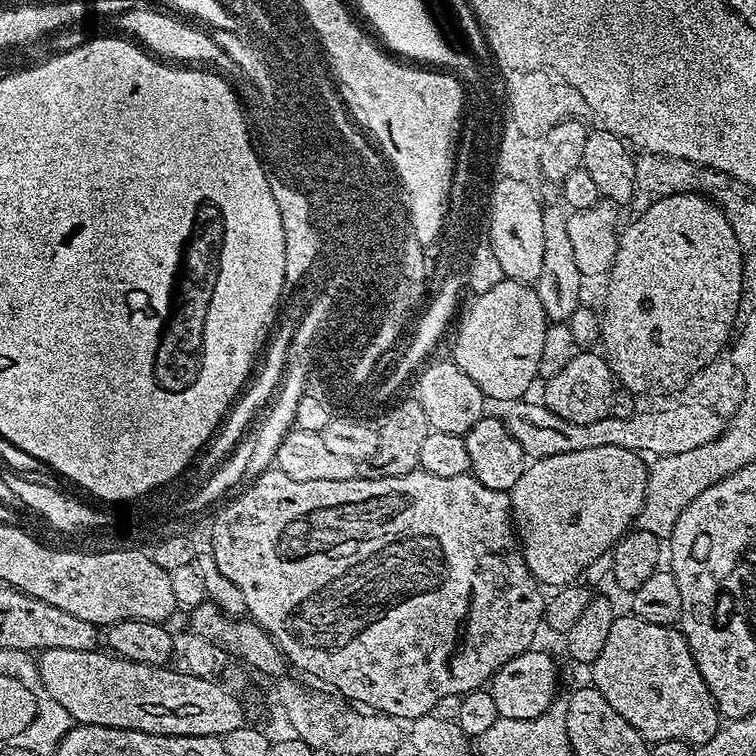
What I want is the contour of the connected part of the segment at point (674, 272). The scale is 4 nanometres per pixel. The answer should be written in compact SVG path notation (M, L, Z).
M678 193L676 196L662 198L632 221L634 221L633 224L624 233L622 231L619 233L616 241L616 257L612 267L606 273L608 293L604 296L599 343L602 346L604 344L603 351L606 353L607 362L612 368L612 375L618 381L619 387L626 388L633 394L641 394L640 392L662 394L667 388L672 388L672 384L684 384L684 376L691 379L688 372L692 372L692 368L700 371L703 367L711 365L719 351L728 344L734 332L732 323L736 320L736 314L740 314L742 310L740 307L740 299L744 293L742 264L746 256L739 248L739 240L735 237L735 227L727 221L726 214L719 205L700 194Z

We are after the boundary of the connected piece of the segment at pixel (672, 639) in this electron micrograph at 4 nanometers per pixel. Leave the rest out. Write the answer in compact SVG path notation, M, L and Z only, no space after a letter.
M631 614L617 615L610 626L606 643L602 645L602 654L598 654L590 669L591 687L597 688L602 698L606 698L606 702L610 702L610 706L614 706L614 710L618 710L618 714L622 714L622 718L626 718L626 722L630 722L630 726L634 726L634 730L638 730L649 745L671 740L681 740L689 746L705 744L722 727L716 700L710 694L679 627L658 626Z

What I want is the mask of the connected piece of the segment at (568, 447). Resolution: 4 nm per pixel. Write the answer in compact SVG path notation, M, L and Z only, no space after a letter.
M527 399L511 401L502 413L506 430L522 446L525 457L532 460L550 458L554 454L574 454L574 450L594 450L597 446L622 446L622 450L630 450L637 454L649 452L649 457L669 456L670 454L686 454L686 450L698 450L698 446L706 446L706 442L714 442L725 430L726 420L714 407L708 404L673 403L673 408L664 408L661 412L637 411L631 418L614 418L606 415L598 422L566 422L566 418L558 418L543 403L527 404Z

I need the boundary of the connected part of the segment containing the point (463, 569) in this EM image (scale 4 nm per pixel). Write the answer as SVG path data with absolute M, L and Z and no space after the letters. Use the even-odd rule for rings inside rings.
M275 470L263 472L254 483L247 485L243 489L245 492L237 500L230 501L217 514L216 521L212 524L212 548L210 548L210 554L214 558L218 570L222 570L222 574L226 574L226 578L230 578L230 582L234 582L234 586L238 586L238 590L242 590L242 602L246 602L248 607L247 615L255 624L260 624L262 630L266 630L266 634L270 634L270 638L282 650L285 661L291 667L293 664L298 671L305 672L306 675L313 676L314 679L321 680L324 684L329 684L329 686L324 686L331 689L333 693L339 694L345 701L355 702L373 713L384 713L387 716L393 716L400 722L411 722L422 715L431 713L432 707L438 702L438 698L446 698L446 694L463 696L466 692L483 689L491 681L492 675L502 666L506 666L506 662L510 662L510 658L518 658L518 654L529 651L535 645L532 643L536 640L536 631L542 628L546 596L545 593L540 593L542 591L541 585L532 577L532 571L524 565L524 556L520 552L512 526L510 515L512 498L509 493L502 490L490 490L490 486L482 486L482 482L478 482L475 476L471 474L459 476L458 478L438 478L438 474L417 470L401 476L380 476L375 479L363 480L363 478L357 478L343 480L342 482L294 482L294 478L286 478L286 474Z

